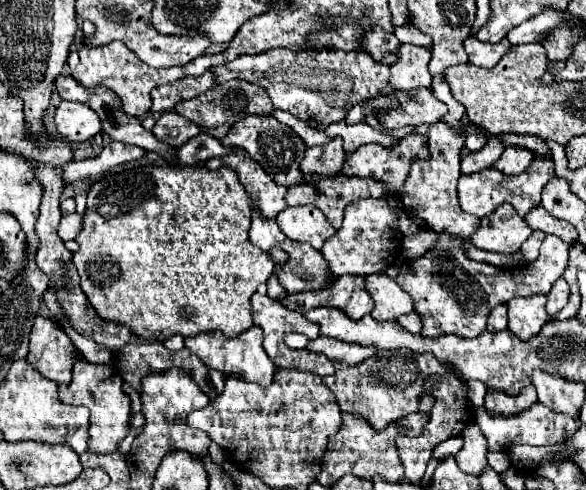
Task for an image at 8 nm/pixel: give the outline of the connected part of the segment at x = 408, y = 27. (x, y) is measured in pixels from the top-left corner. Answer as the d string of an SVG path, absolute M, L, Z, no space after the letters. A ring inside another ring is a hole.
M403 24L395 30L395 36L399 42L407 42L407 44L417 44L417 46L425 46L429 48L431 44L431 36L421 34L413 24Z

